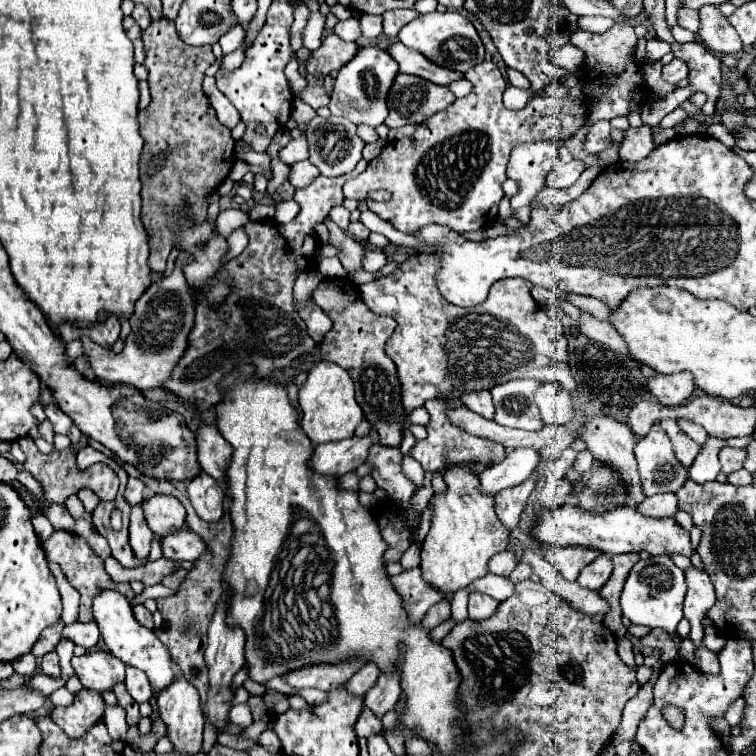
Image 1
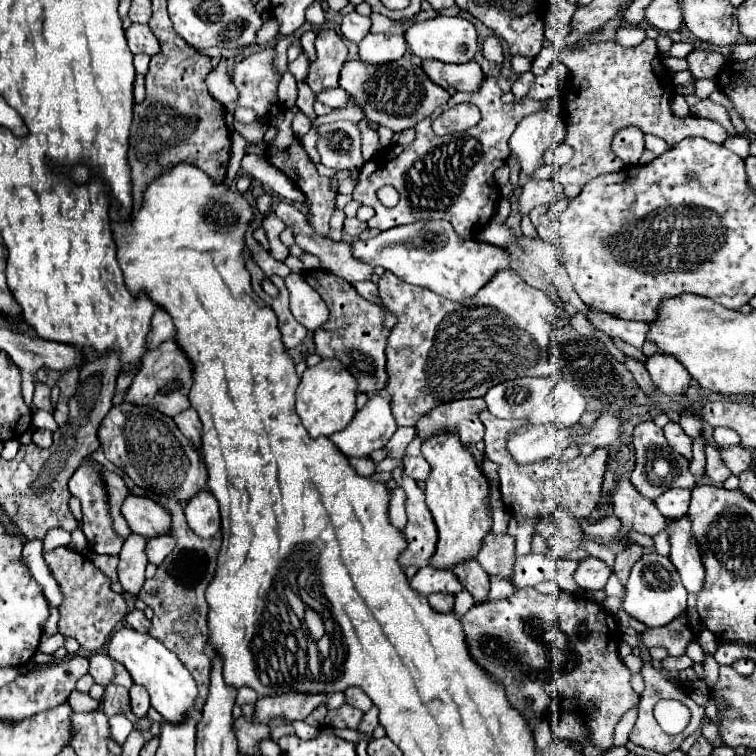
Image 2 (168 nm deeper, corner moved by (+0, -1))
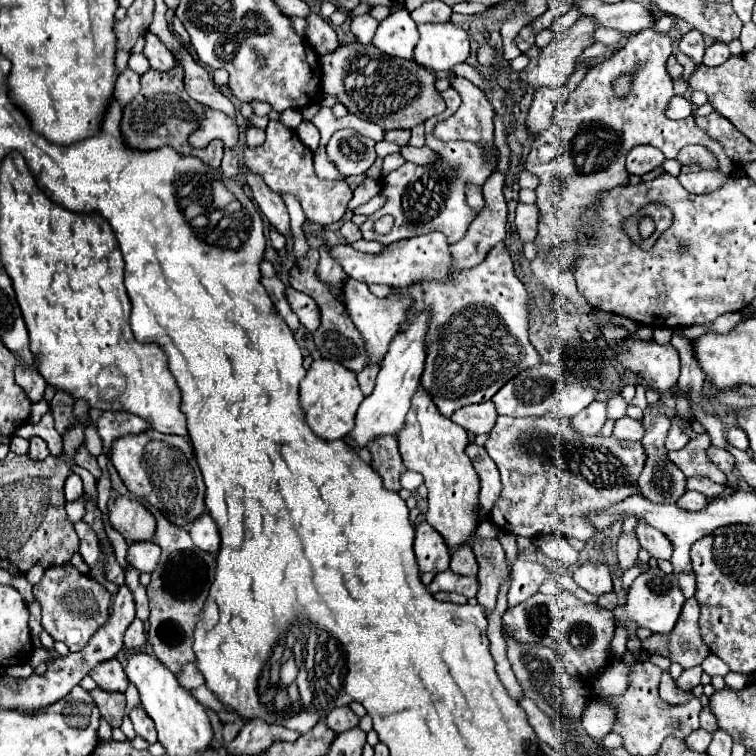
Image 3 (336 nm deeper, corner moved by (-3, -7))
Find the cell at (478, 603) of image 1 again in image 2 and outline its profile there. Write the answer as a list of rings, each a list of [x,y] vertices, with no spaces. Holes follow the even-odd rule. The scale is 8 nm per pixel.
[[[477,560],[461,562],[459,566],[453,568],[453,574],[459,578],[459,582],[463,584],[463,588],[473,596],[475,604],[487,602],[489,576],[487,576],[487,572],[479,566]]]

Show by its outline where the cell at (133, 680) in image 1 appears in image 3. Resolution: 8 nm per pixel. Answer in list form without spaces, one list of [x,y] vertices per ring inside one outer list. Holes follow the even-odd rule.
[[[142,708],[132,710],[128,716],[130,716],[132,724],[134,724],[136,736],[140,736],[140,738],[144,738],[146,742],[154,744],[154,742],[156,742],[156,728],[154,728],[154,724],[152,724],[152,718],[146,716],[146,712],[144,712]]]

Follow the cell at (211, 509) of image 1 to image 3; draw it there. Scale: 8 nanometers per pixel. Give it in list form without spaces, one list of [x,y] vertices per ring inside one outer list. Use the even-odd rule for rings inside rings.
[[[202,514],[196,522],[192,522],[190,526],[190,536],[196,544],[196,548],[204,550],[204,552],[210,552],[216,556],[218,548],[220,548],[220,536],[218,536],[218,526],[216,522],[206,514]]]

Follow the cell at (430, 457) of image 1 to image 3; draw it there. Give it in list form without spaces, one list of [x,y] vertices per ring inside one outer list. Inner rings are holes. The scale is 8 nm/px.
[[[488,400],[482,404],[472,404],[466,408],[460,408],[454,412],[452,420],[456,424],[460,424],[464,430],[468,430],[470,434],[478,436],[478,434],[488,434],[496,422],[498,414],[496,414],[496,406]]]

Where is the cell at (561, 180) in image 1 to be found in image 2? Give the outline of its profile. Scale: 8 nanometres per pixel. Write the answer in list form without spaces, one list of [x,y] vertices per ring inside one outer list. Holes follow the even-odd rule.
[[[529,180],[523,186],[523,192],[519,196],[519,210],[523,214],[529,214],[533,206],[557,202],[561,196],[561,186],[553,180]]]

